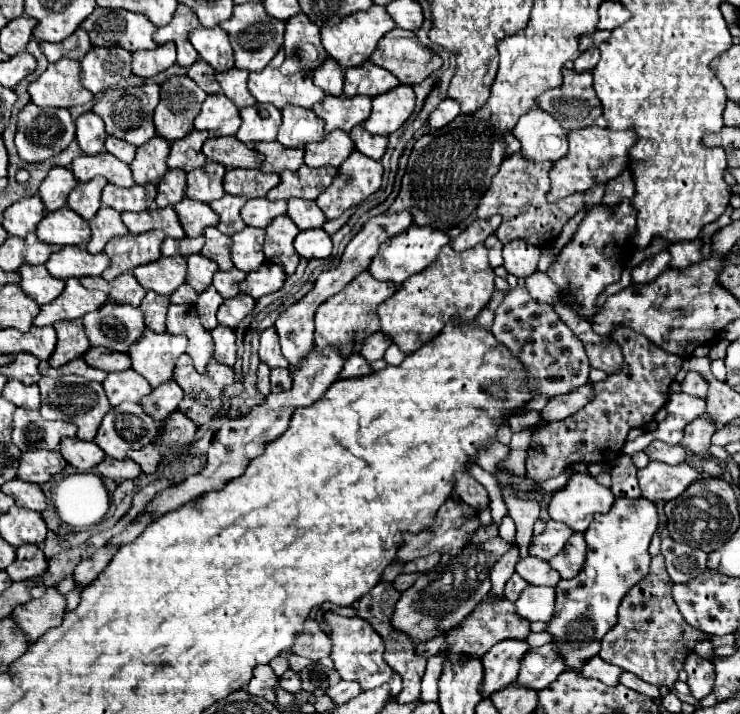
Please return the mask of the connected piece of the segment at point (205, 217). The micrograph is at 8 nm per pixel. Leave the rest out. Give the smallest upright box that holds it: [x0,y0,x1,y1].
[174,197,218,237]

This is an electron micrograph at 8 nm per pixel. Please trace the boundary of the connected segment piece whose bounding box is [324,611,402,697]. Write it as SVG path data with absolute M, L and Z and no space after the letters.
M332 611L324 613L324 621L330 625L330 641L332 641L332 651L330 651L330 659L334 661L336 671L340 673L342 679L346 681L358 681L362 691L380 687L384 683L390 685L390 697L398 697L400 689L402 689L402 677L398 677L398 673L394 673L382 653L384 653L384 641L382 637L370 627L368 621L360 619L360 617L340 617Z

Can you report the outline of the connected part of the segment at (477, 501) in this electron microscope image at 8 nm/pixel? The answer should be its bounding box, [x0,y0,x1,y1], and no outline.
[454,473,490,511]

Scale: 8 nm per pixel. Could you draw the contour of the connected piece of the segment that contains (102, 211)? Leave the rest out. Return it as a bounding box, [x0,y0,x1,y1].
[86,207,128,253]

